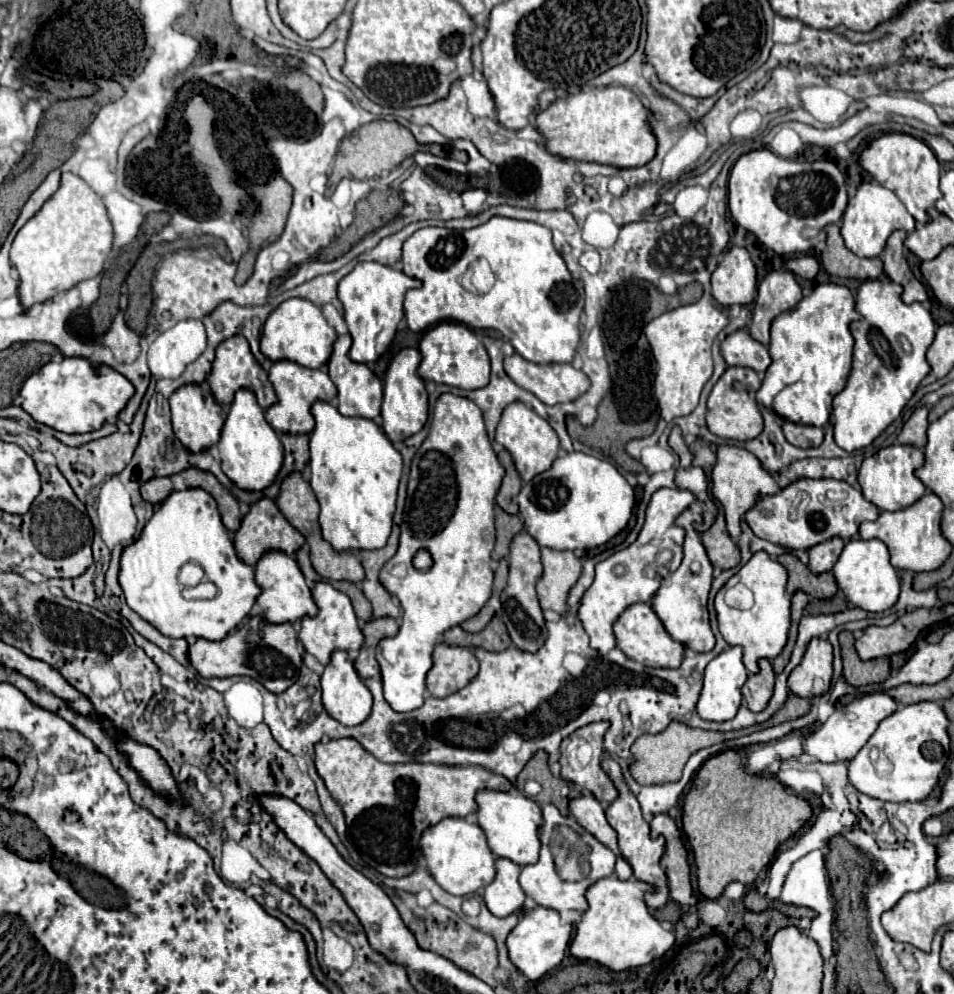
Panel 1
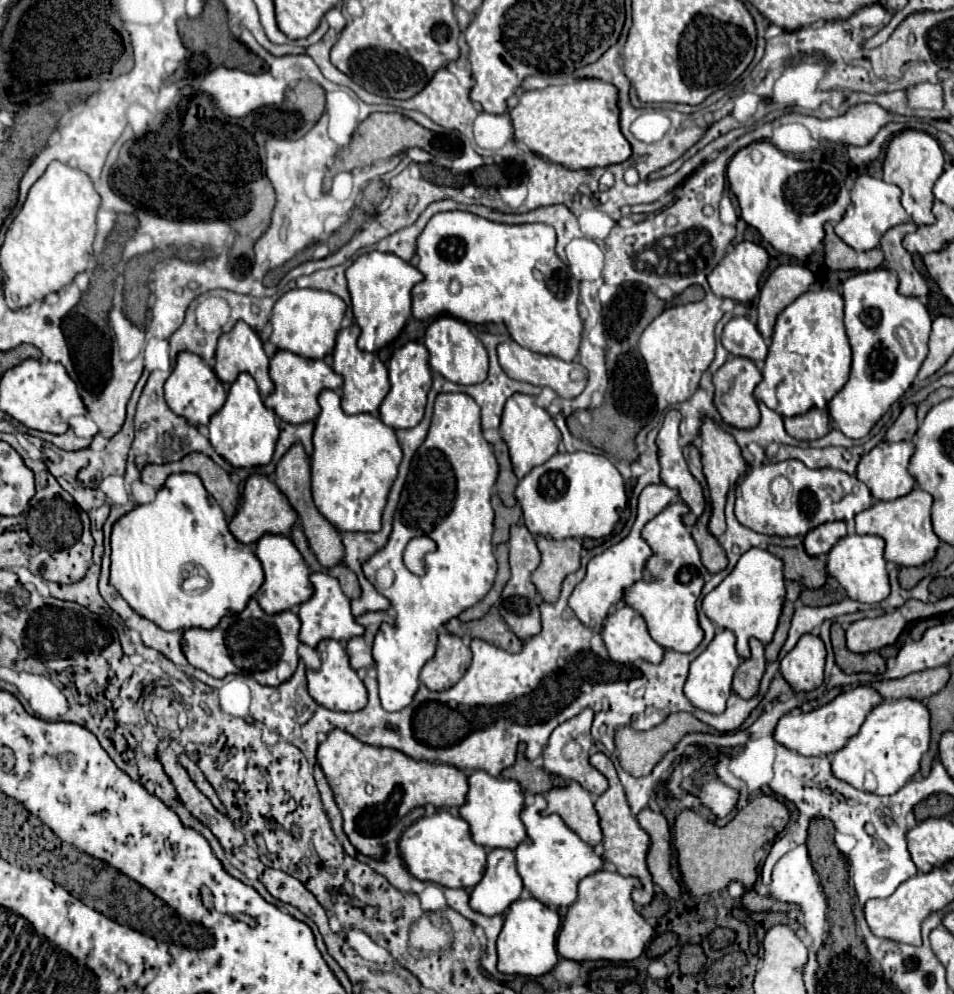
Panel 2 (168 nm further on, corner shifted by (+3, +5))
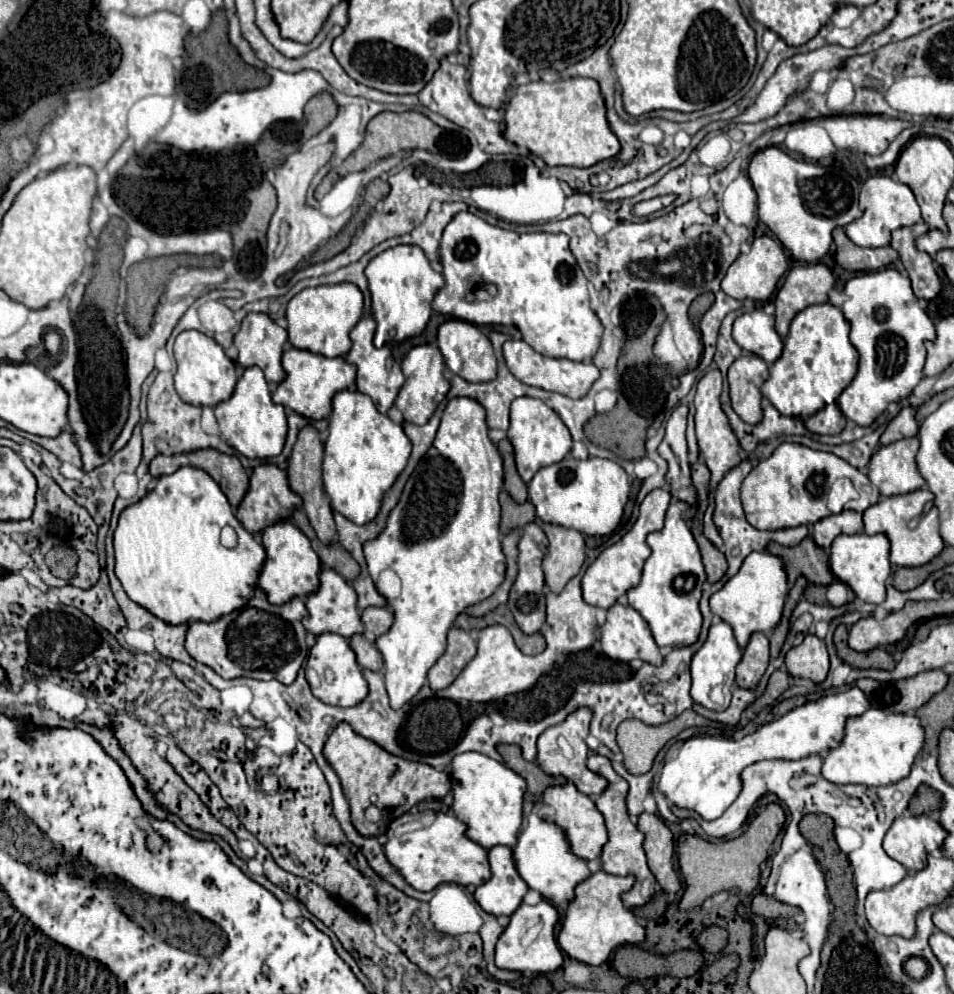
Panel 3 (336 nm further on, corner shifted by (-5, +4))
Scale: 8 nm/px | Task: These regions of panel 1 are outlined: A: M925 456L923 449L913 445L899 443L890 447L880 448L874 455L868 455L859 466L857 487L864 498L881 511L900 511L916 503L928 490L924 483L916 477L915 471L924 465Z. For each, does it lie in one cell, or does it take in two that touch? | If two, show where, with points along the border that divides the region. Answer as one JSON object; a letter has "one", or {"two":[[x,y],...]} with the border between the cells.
{"A":"one"}

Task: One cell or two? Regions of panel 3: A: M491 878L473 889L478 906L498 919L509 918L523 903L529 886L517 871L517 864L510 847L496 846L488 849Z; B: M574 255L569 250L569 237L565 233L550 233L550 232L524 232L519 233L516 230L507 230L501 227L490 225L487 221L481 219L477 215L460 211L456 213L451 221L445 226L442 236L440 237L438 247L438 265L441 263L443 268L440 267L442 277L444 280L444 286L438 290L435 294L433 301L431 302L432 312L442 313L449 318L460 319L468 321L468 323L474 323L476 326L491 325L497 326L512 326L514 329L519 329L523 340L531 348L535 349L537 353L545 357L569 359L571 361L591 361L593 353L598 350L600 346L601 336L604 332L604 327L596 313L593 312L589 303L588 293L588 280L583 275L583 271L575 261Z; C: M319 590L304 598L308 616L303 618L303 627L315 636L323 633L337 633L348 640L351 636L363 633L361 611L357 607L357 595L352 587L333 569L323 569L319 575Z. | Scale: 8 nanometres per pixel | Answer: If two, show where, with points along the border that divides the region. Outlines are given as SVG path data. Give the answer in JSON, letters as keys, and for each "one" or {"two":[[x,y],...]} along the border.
{"A":"one","B":"one","C":"one"}

